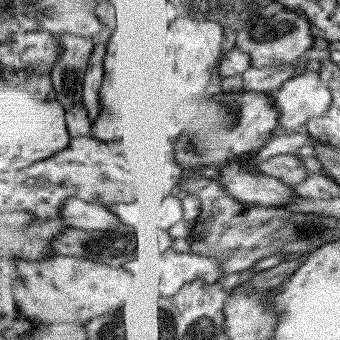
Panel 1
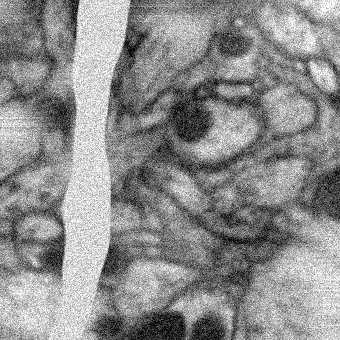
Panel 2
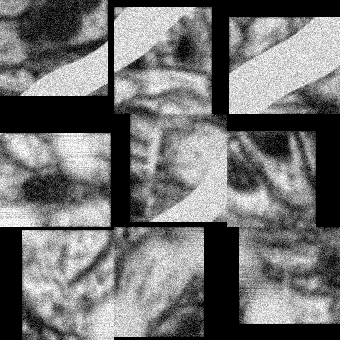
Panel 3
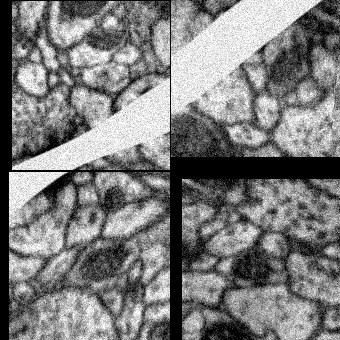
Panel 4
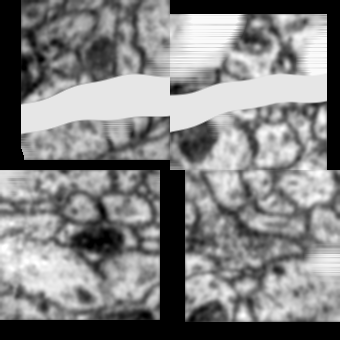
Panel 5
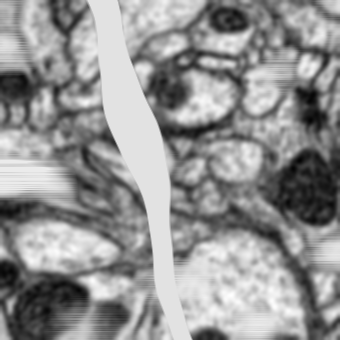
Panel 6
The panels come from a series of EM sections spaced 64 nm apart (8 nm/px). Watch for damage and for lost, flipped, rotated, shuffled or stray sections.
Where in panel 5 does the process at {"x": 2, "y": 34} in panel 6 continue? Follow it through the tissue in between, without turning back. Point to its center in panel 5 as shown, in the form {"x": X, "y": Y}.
{"x": 72, "y": 30}

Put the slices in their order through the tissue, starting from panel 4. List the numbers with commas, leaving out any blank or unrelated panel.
4, 3, 1, 5, 2, 6

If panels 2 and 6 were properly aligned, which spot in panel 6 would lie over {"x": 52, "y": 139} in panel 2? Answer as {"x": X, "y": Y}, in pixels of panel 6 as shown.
{"x": 15, "y": 106}

